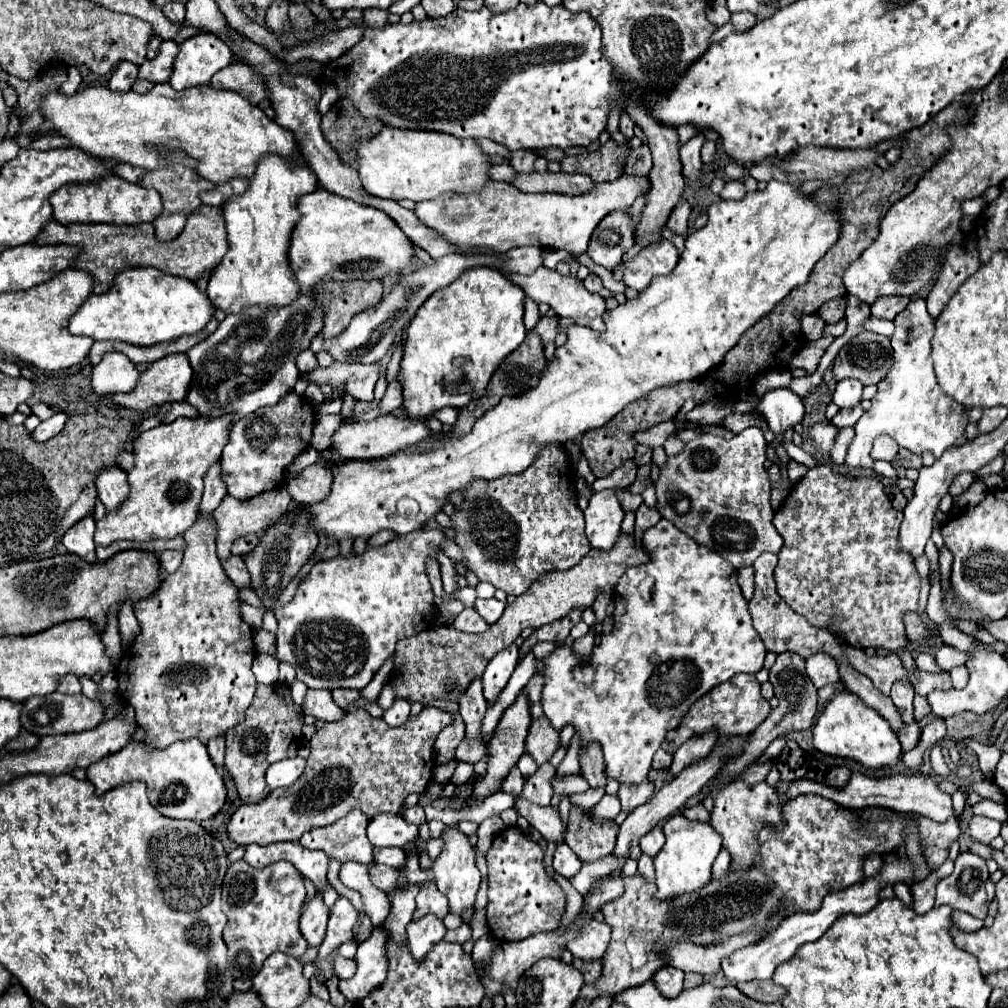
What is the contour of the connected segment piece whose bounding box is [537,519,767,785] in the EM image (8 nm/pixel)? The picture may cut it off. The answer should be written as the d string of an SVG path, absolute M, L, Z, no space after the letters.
M661 519L657 525L653 525L649 531L645 531L643 535L643 547L649 553L649 561L645 565L639 567L631 567L623 573L623 577L619 579L617 587L615 587L615 611L613 611L613 629L611 633L601 635L601 643L593 647L589 657L579 657L573 653L573 649L569 645L557 647L553 653L549 653L543 659L537 659L537 673L543 675L545 685L543 685L543 695L541 695L541 707L545 717L549 719L551 727L555 731L561 731L565 725L573 725L575 733L579 735L579 745L581 751L589 745L589 743L599 743L603 749L603 763L605 763L605 775L617 779L619 783L625 785L639 785L647 779L647 773L651 769L651 759L655 755L655 751L661 747L667 731L675 729L683 715L689 711L689 707L703 697L705 693L709 693L713 687L729 681L735 673L757 673L763 667L763 659L765 659L765 647L763 641L759 637L759 633L753 629L751 625L751 615L747 609L747 601L741 595L741 589L737 585L737 571L735 567L731 567L731 563L727 563L727 559L723 559L721 555L717 555L715 551L697 545L689 535L685 535L683 531L679 531L671 521Z

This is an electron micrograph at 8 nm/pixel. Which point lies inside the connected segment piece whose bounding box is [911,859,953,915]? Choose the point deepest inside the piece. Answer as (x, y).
(923, 893)

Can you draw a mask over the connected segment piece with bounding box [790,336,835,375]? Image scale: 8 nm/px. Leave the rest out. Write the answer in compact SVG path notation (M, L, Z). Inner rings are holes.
M826 336L820 340L810 342L807 347L800 350L799 354L791 359L790 367L802 368L808 375L813 374L818 367L818 364L827 350L827 347L834 341L834 337Z

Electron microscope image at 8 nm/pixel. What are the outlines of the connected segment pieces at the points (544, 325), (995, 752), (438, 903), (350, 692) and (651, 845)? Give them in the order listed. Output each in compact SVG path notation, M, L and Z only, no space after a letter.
M541 317L535 325L533 333L537 333L545 345L545 357L551 359L555 355L555 335L557 335L557 317Z
M967 739L965 743L969 750L977 754L982 773L987 777L992 777L1002 752L995 746L988 747L973 739Z
M423 883L417 895L417 909L413 913L413 919L421 919L425 915L439 915L445 917L449 913L449 905L447 905L447 897L435 887L435 883Z
M337 689L333 693L333 701L341 707L341 709L347 709L351 703L355 703L359 699L359 691L355 689Z
M653 827L647 835L643 835L639 847L641 847L641 853L645 853L645 855L649 855L649 857L655 857L655 855L661 851L663 843L665 843L663 829L661 829L661 827Z

